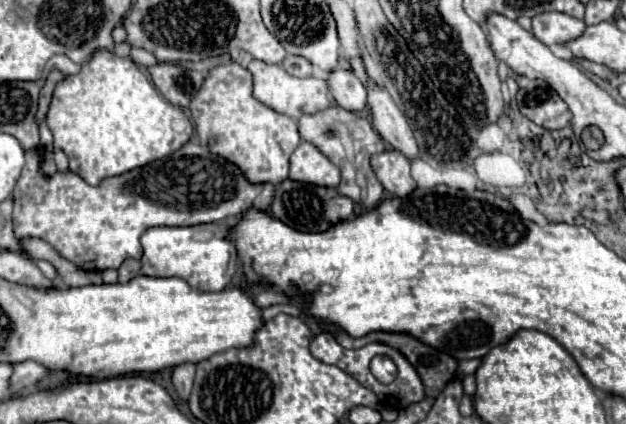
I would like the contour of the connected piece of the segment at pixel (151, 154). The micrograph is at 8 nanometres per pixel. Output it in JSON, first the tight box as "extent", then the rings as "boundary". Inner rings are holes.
{"extent":[46,51,194,187],"boundary":[[[96,51],[90,61],[82,65],[82,71],[78,75],[70,75],[62,83],[58,83],[46,123],[54,135],[54,145],[68,155],[70,171],[94,187],[108,177],[128,173],[172,155],[174,151],[184,147],[194,133],[190,119],[180,107],[162,99],[156,87],[128,57],[120,59],[110,51]]]}

